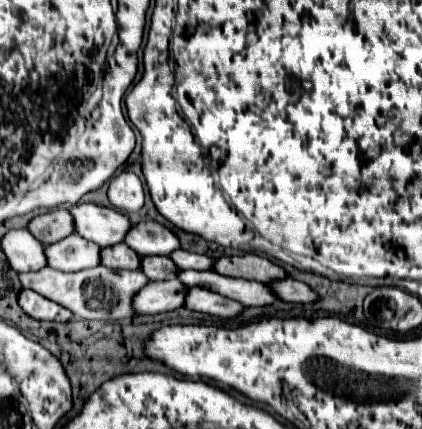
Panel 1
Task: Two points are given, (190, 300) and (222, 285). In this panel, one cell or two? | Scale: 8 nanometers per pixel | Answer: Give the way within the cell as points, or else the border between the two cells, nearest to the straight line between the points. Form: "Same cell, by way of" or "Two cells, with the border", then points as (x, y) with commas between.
Two cells, with the border (188, 287), (212, 290), (217, 292), (217, 294), (221, 294), (221, 296), (226, 296), (231, 300), (240, 302), (244, 307)

